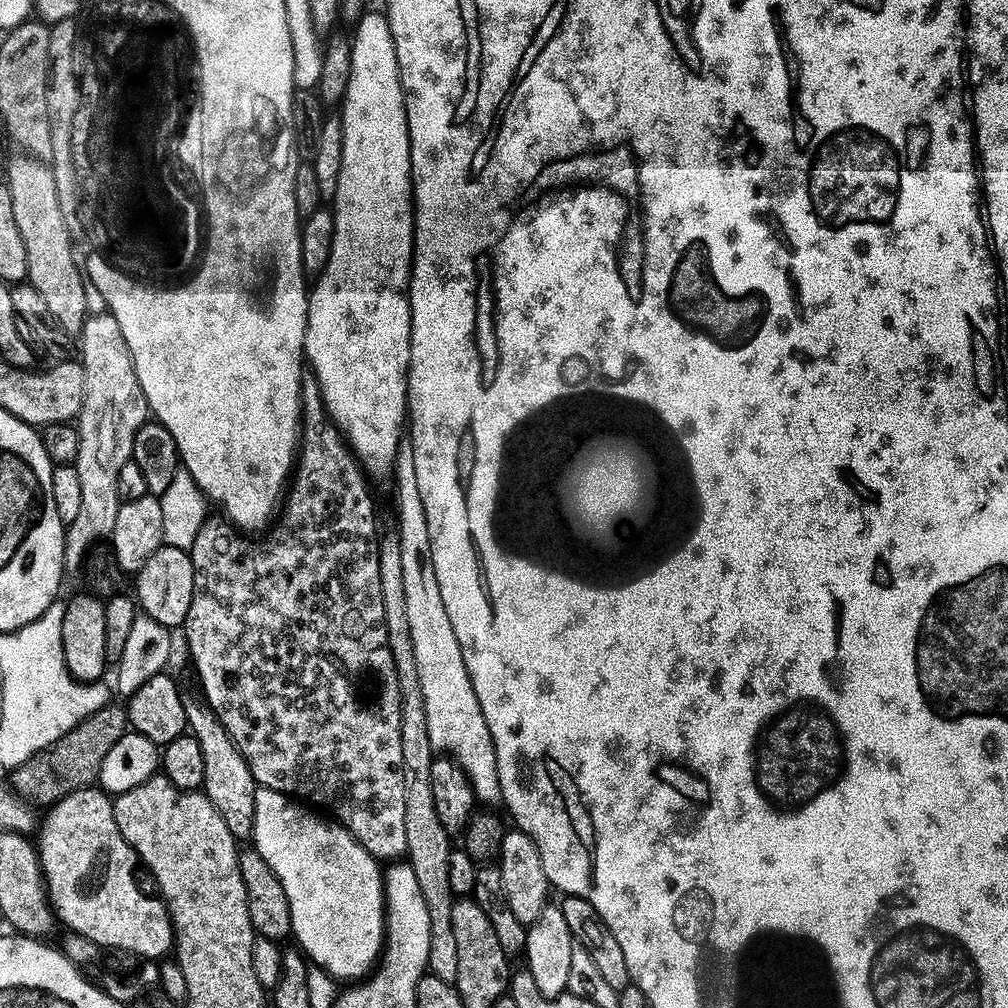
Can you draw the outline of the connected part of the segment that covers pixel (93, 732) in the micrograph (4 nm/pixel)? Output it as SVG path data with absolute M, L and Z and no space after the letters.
M115 702L107 704L56 740L51 747L37 752L13 769L9 773L9 785L16 795L34 806L50 806L72 792L91 787L100 777L106 754L121 737L127 735L129 726L127 709Z

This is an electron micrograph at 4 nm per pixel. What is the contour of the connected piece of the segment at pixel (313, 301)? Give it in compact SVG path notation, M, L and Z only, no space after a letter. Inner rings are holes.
M365 11L351 33L352 69L350 82L342 101L344 145L342 146L341 170L338 174L337 194L334 199L334 238L330 258L326 266L315 277L316 285L311 285L308 294L308 321L304 335L304 355L307 367L318 378L328 417L340 429L340 435L348 441L348 447L356 453L365 473L369 477L384 476L396 466L396 455L406 436L408 414L408 367L410 366L410 338L412 337L412 311L408 305L408 277L412 275L412 237L414 235L414 201L412 198L412 163L410 162L410 138L406 118L406 97L400 81L398 54L390 30L390 22L383 11Z

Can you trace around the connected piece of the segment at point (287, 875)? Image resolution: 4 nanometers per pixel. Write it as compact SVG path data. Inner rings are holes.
M257 787L251 843L256 852L266 858L266 866L278 874L282 890L286 890L286 898L290 902L292 936L300 951L315 967L327 971L333 980L356 982L375 969L384 951L386 909L382 868L345 828L335 822L327 824L323 815L307 810L312 811L295 799L283 796L278 790Z

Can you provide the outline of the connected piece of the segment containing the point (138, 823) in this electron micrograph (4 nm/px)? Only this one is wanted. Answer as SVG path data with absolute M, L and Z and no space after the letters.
M157 774L151 776L142 786L134 786L134 790L126 790L119 793L113 799L114 818L118 822L118 830L122 830L122 838L130 842L130 846L135 850L139 863L144 864L152 871L152 876L156 879L159 895L168 906L168 913L172 915L172 926L174 929L174 956L180 963L182 974L186 978L186 988L257 988L258 974L254 974L254 942L258 939L256 932L252 929L250 922L250 910L246 906L246 882L242 882L240 873L240 853L238 841L230 834L230 826L226 826L226 821L218 810L214 810L214 802L205 796L203 791L184 792L163 776Z

